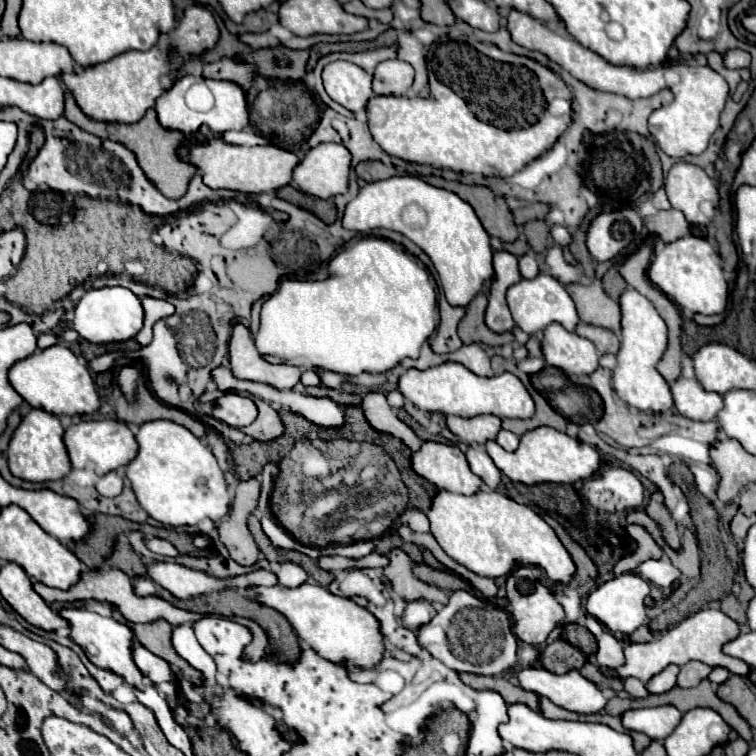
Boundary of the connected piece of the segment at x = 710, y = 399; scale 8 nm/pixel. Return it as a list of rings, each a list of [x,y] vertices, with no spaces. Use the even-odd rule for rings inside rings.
[[[678,378],[670,390],[674,406],[690,420],[714,420],[722,408],[722,398],[716,392],[706,392],[698,380]]]

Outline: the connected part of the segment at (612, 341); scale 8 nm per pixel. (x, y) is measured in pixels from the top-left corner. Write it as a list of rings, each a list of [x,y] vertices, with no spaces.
[[[578,324],[576,334],[594,342],[594,346],[598,348],[600,354],[616,354],[620,348],[620,340],[614,332],[606,330],[606,328],[598,328],[598,326],[590,326],[590,324]]]

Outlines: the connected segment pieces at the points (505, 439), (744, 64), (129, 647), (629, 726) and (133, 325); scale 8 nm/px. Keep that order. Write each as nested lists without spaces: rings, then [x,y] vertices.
[[[500,430],[496,442],[498,442],[502,448],[506,448],[506,450],[516,450],[516,448],[518,448],[518,436],[512,434],[512,432],[508,432],[508,430]]]
[[[728,50],[724,54],[724,64],[728,68],[748,68],[750,66],[750,54],[744,50]]]
[[[64,608],[64,610],[60,610],[60,616],[70,622],[70,638],[76,644],[80,644],[80,648],[86,652],[86,656],[92,664],[124,676],[124,680],[136,688],[144,688],[144,682],[142,682],[144,676],[142,676],[140,668],[134,664],[134,656],[132,656],[136,636],[128,626],[116,622],[114,618],[104,618],[100,614],[94,614],[94,612],[82,610],[82,608]]]
[[[674,706],[628,710],[622,714],[622,724],[626,730],[642,732],[652,740],[662,740],[670,736],[670,732],[678,726],[680,720],[682,720],[682,712]]]
[[[120,286],[86,292],[74,310],[74,330],[80,334],[80,338],[92,344],[130,340],[142,330],[142,320],[144,320],[144,310],[140,298],[132,294],[128,288]]]

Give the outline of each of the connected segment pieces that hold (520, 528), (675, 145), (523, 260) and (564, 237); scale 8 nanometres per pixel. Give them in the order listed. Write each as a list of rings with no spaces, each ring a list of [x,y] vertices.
[[[440,490],[428,510],[432,534],[442,550],[478,576],[508,576],[518,566],[540,566],[556,584],[568,584],[576,566],[558,540],[556,532],[532,508],[498,492],[476,492],[472,496]]]
[[[510,10],[508,28],[512,32],[512,40],[518,46],[546,54],[552,62],[560,64],[566,72],[570,72],[576,80],[584,82],[588,88],[620,94],[626,98],[648,98],[660,92],[662,88],[670,88],[674,92],[674,102],[654,110],[648,120],[648,128],[656,144],[672,158],[682,160],[688,154],[702,154],[710,142],[710,136],[718,128],[718,118],[728,98],[728,84],[710,66],[658,66],[646,70],[638,70],[632,66],[616,66],[606,62],[596,52],[584,48],[574,36],[548,30],[546,24],[518,10]]]
[[[524,254],[524,256],[518,258],[518,264],[520,264],[522,278],[534,278],[534,276],[538,276],[538,262],[536,262],[534,256]]]
[[[552,226],[550,228],[550,234],[552,234],[552,238],[554,238],[554,242],[558,244],[558,246],[568,246],[570,244],[570,232],[568,232],[568,228],[564,228],[564,226]]]

